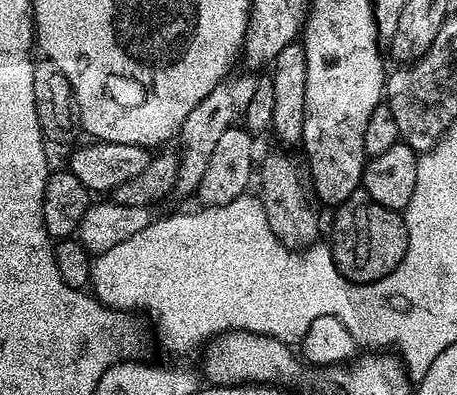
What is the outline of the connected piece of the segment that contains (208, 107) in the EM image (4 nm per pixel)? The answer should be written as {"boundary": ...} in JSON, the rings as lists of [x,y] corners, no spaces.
{"boundary":[[[250,74],[234,77],[223,78],[216,88],[212,88],[212,92],[208,92],[208,96],[204,96],[204,100],[200,100],[200,104],[196,104],[196,108],[192,108],[192,112],[188,112],[188,120],[184,120],[180,131],[182,150],[178,159],[178,179],[173,189],[175,195],[193,195],[197,191],[200,180],[204,180],[204,168],[208,168],[208,159],[212,157],[220,135],[228,132],[228,128],[245,115],[248,103],[256,93],[258,78]]]}

